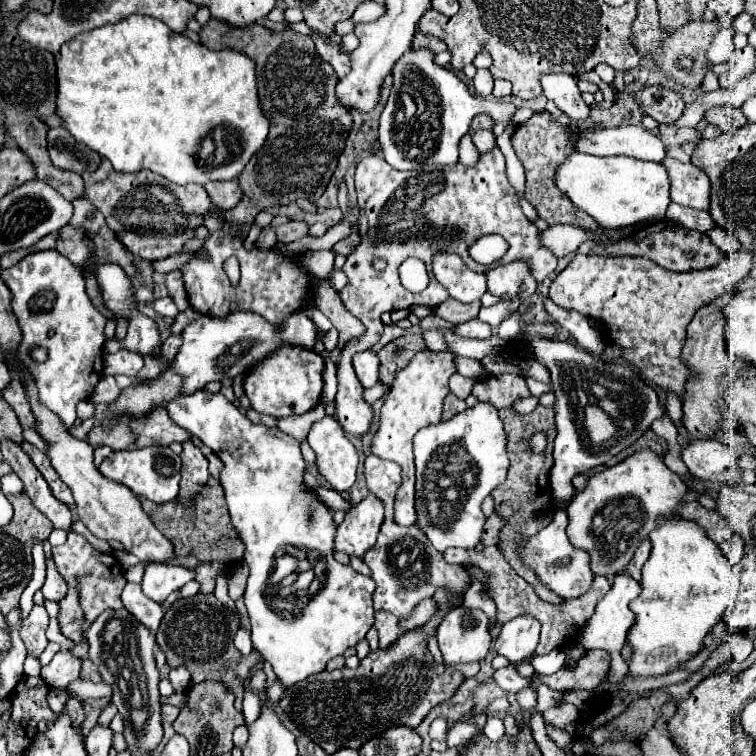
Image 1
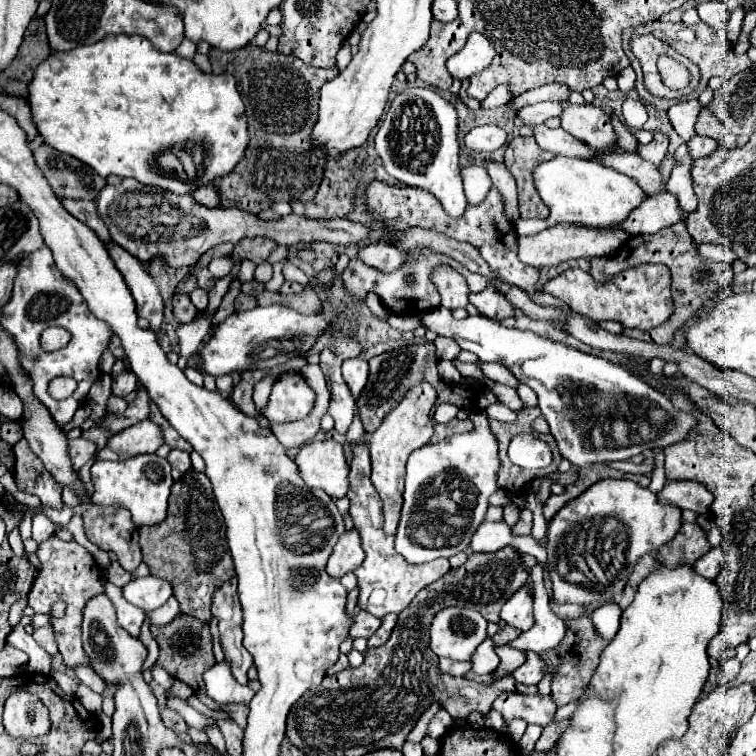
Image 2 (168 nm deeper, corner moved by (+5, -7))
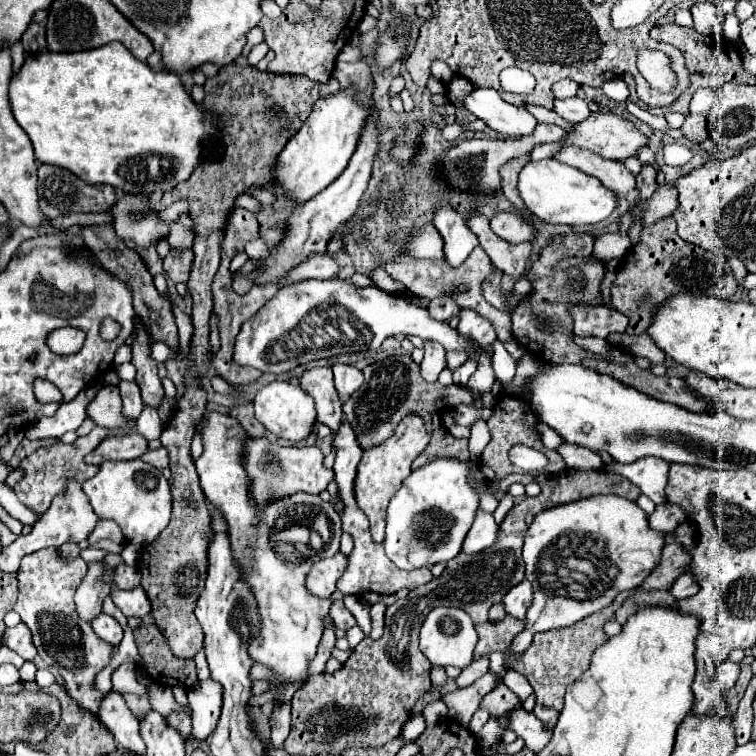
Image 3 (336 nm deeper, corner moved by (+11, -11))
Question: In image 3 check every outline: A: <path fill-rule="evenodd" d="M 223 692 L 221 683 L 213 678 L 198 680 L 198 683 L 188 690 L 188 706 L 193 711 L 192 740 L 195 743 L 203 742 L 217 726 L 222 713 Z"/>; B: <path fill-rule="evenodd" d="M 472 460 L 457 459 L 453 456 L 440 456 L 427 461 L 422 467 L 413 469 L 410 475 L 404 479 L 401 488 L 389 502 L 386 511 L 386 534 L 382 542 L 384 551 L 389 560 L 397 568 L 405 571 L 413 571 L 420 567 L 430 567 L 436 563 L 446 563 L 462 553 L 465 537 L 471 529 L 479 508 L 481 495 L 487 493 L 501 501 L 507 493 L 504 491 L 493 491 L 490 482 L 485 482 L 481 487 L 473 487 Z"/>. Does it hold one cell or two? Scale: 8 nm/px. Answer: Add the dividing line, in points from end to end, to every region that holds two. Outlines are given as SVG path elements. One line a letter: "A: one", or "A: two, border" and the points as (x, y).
A: one
B: one

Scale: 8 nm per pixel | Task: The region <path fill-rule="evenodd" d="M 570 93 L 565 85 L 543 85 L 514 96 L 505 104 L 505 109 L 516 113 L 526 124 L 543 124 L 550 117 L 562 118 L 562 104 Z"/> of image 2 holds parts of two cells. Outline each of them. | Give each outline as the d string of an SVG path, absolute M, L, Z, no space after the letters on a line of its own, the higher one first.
M548 84L531 89L524 94L514 96L511 101L505 104L507 111L513 111L513 113L519 114L521 109L528 107L528 105L534 105L543 101L561 101L565 102L569 97L569 88L561 84Z
M543 101L534 105L528 105L517 114L526 124L543 124L550 117L562 118L563 102L561 101Z

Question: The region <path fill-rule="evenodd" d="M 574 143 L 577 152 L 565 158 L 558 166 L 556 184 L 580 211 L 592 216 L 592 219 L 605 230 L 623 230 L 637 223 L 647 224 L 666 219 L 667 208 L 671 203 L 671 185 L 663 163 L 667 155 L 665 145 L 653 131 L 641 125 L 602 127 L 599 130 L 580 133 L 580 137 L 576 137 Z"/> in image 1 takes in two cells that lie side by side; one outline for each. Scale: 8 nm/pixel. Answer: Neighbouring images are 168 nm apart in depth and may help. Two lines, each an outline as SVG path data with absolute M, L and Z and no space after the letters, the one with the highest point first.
M620 125L585 131L574 140L578 152L595 156L624 155L663 163L665 145L653 131L643 126Z
M577 151L558 166L556 184L580 211L592 216L605 230L664 220L671 203L671 185L664 163L624 155L602 157Z

